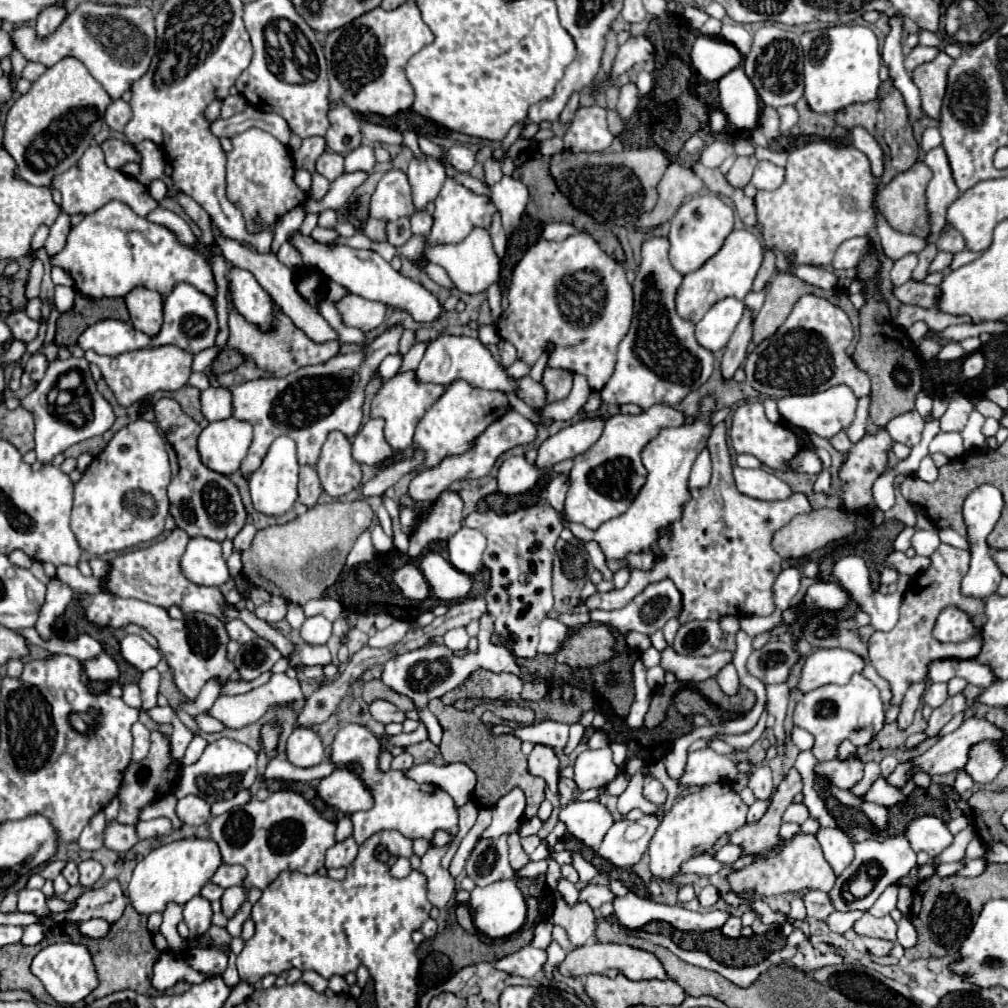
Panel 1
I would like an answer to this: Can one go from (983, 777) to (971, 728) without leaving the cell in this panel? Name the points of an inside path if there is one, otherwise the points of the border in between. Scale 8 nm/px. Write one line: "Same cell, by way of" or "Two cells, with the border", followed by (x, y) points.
Two cells, with the border (964, 768), (966, 766), (966, 763), (969, 763), (970, 751), (975, 746), (977, 746), (978, 743), (991, 742), (992, 745), (1000, 745)

